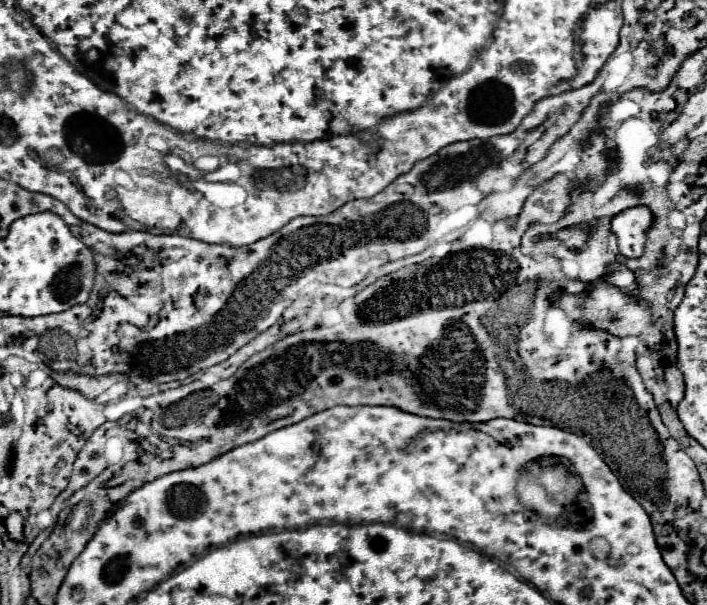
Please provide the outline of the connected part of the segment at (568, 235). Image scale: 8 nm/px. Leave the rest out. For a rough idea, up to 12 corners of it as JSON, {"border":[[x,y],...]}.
{"border":[[580,229],[558,233],[568,247],[582,247],[586,235]]}

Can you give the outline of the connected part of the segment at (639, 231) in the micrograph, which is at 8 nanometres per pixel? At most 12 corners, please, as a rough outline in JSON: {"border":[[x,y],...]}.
{"border":[[646,207],[612,221],[624,257],[640,257],[652,223]]}

